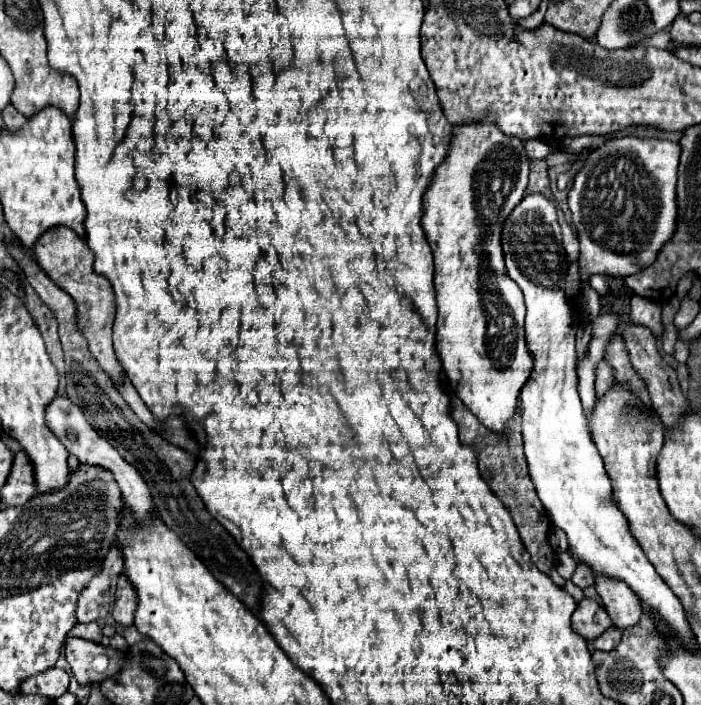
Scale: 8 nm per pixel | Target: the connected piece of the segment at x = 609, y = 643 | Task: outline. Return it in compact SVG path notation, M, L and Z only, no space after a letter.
M612 628L612 630L606 630L600 638L592 640L592 646L594 646L596 650L610 652L610 650L614 650L614 648L618 646L620 638L622 638L622 630L620 630L620 628Z

